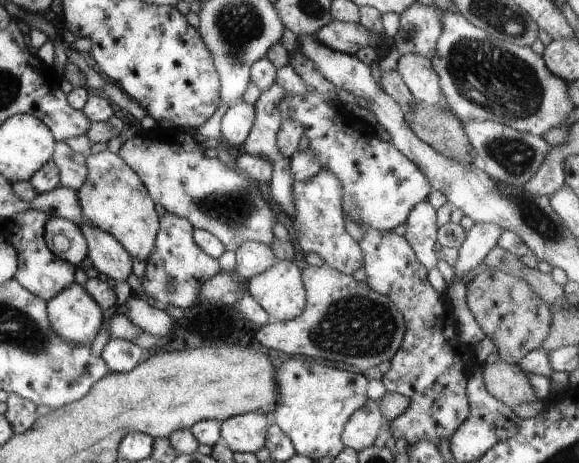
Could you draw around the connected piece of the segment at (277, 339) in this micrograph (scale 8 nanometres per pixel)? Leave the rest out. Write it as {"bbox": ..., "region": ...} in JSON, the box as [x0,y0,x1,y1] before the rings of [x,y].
{"bbox":[257,263,406,372],"region":[[[325,263],[321,266],[302,265],[302,278],[308,295],[303,313],[289,321],[269,321],[259,327],[257,341],[263,347],[276,349],[284,354],[313,357],[314,361],[339,364],[361,372],[368,367],[390,361],[393,354],[401,347],[406,325],[399,308],[388,297],[371,289],[366,281],[357,281],[351,274],[341,273]]]}

